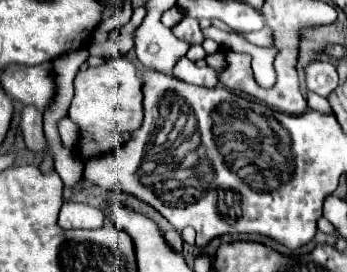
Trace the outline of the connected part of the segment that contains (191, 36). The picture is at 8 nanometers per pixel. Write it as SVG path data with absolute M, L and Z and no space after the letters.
M183 17L171 31L173 31L173 35L177 39L183 39L183 41L187 41L191 45L202 44L205 38L201 33L199 21L191 19L191 17Z

